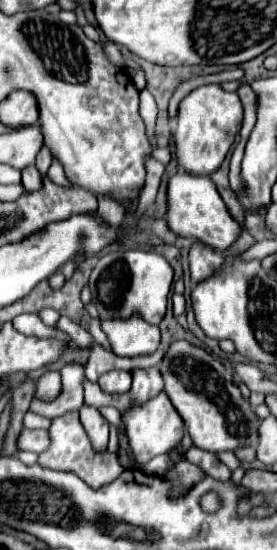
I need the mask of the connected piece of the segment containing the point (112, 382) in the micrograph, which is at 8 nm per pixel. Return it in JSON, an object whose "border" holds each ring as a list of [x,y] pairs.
{"border":[[[111,370],[99,378],[99,386],[105,394],[125,394],[131,388],[131,372]]]}

